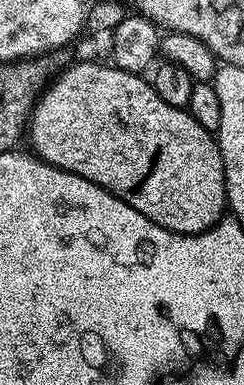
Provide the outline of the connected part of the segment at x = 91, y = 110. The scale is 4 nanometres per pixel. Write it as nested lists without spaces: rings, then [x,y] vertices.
[[[79,61],[65,69],[40,93],[31,113],[29,141],[31,137],[34,156],[100,185],[162,229],[202,233],[220,220],[225,171],[219,142],[212,130],[201,127],[186,109],[165,103],[146,76],[121,70],[111,63],[98,65],[95,61]]]

